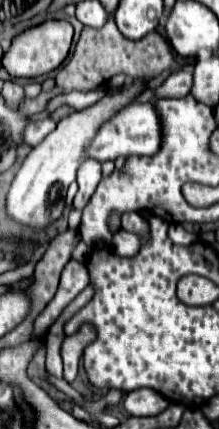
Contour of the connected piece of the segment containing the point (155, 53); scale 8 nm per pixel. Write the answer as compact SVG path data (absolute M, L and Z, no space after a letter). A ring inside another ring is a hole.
M109 16L109 22L105 22L103 28L89 28L89 26L83 28L73 54L57 70L55 82L65 92L73 92L73 90L89 92L89 90L95 90L97 86L109 82L109 78L113 78L119 72L123 72L131 78L149 78L151 80L167 68L177 70L177 64L173 60L169 42L165 40L163 34L153 32L141 40L129 40L117 30L115 20Z

